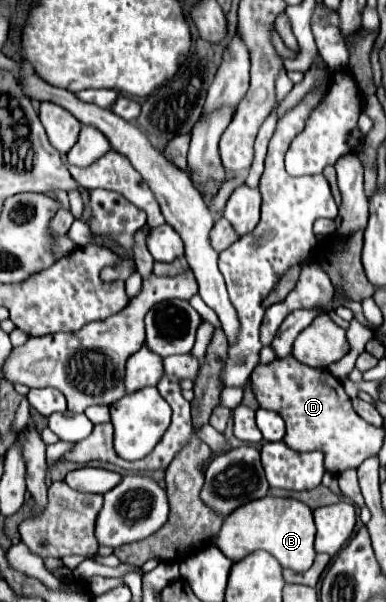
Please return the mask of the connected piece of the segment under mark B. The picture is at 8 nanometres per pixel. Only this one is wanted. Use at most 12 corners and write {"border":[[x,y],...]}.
{"border":[[267,495],[223,519],[233,563],[265,549],[281,567],[313,565],[313,511]]}

